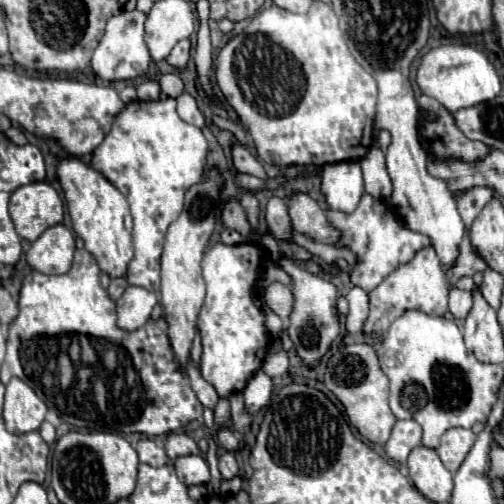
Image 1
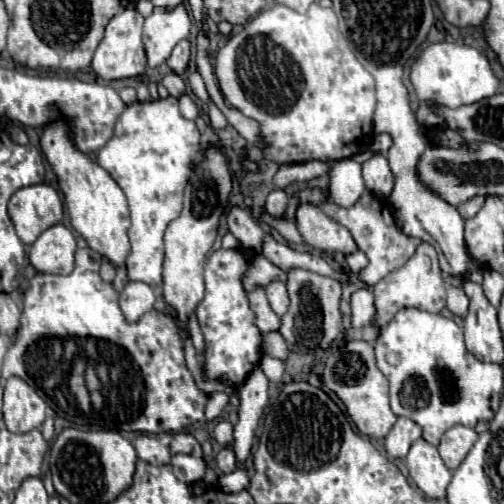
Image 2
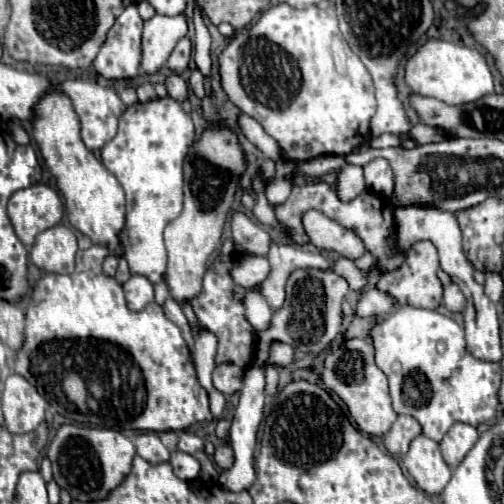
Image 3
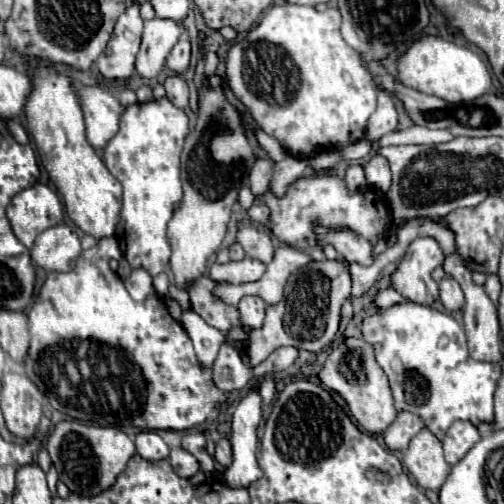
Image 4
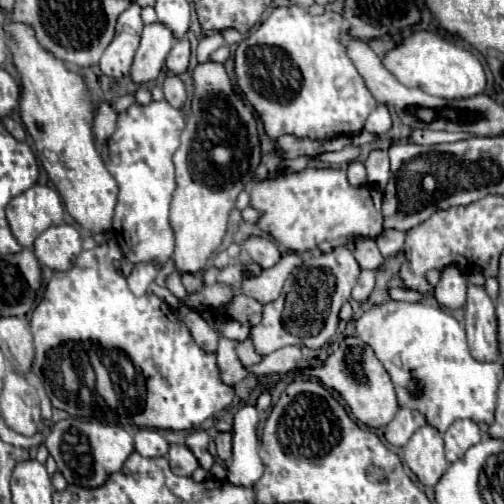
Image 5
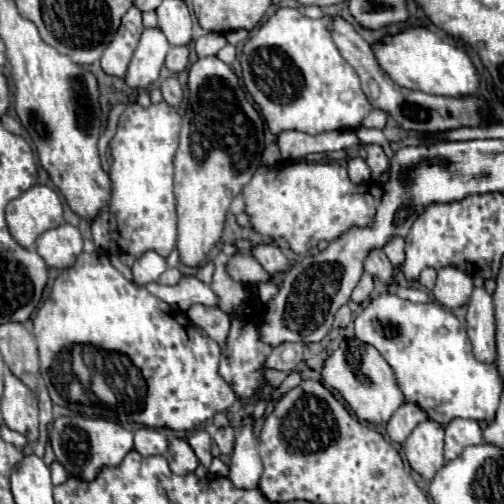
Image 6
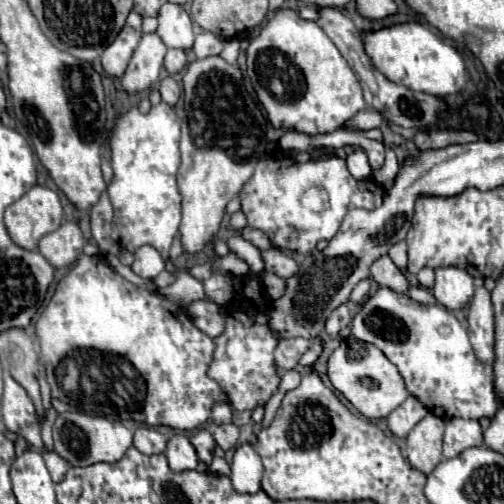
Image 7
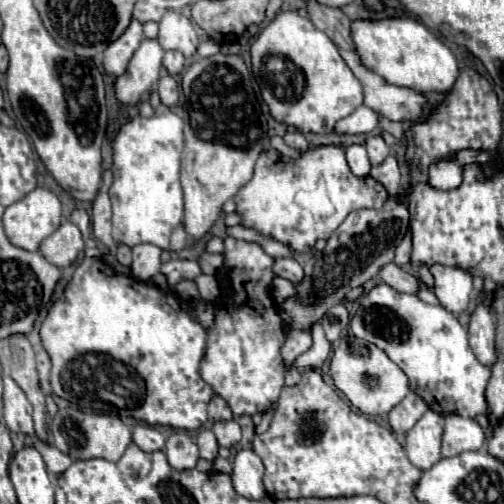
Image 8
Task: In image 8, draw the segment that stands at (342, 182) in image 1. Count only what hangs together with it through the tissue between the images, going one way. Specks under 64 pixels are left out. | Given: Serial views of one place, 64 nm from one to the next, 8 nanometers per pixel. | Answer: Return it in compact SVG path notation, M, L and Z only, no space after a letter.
M350 146L346 150L346 160L348 160L348 166L352 168L352 174L356 176L368 176L370 174L370 162L368 162L368 154L366 154L366 148L364 146Z

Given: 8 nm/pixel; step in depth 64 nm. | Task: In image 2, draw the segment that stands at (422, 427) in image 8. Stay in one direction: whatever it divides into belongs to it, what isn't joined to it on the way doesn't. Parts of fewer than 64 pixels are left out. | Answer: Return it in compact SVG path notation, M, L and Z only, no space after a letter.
M416 440L406 456L408 474L414 484L428 496L428 498L446 498L446 488L452 480L452 470L448 470L438 454L438 450L428 444L426 440Z

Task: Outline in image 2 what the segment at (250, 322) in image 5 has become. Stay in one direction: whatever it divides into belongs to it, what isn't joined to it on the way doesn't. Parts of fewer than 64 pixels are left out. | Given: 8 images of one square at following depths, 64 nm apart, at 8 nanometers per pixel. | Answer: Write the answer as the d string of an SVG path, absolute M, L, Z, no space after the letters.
M262 288L254 290L254 302L250 302L250 308L256 314L256 326L260 328L262 334L268 334L268 332L280 328L280 318L272 312L272 308L266 300L266 292Z

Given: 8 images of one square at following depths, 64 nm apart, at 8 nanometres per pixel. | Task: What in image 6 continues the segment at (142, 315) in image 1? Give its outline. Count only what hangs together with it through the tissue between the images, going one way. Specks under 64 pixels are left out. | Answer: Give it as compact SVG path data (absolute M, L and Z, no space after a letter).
M146 252L132 266L132 274L134 274L134 280L132 282L136 286L146 286L150 282L156 282L166 268L168 266L166 266L166 260L162 256L158 256L156 252Z

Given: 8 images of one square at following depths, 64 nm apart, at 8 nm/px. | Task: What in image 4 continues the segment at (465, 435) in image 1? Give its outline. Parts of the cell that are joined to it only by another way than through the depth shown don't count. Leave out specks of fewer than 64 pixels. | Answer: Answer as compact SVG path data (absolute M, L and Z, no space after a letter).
M464 420L454 422L442 440L446 462L454 466L478 440L480 434L472 422L464 422Z

